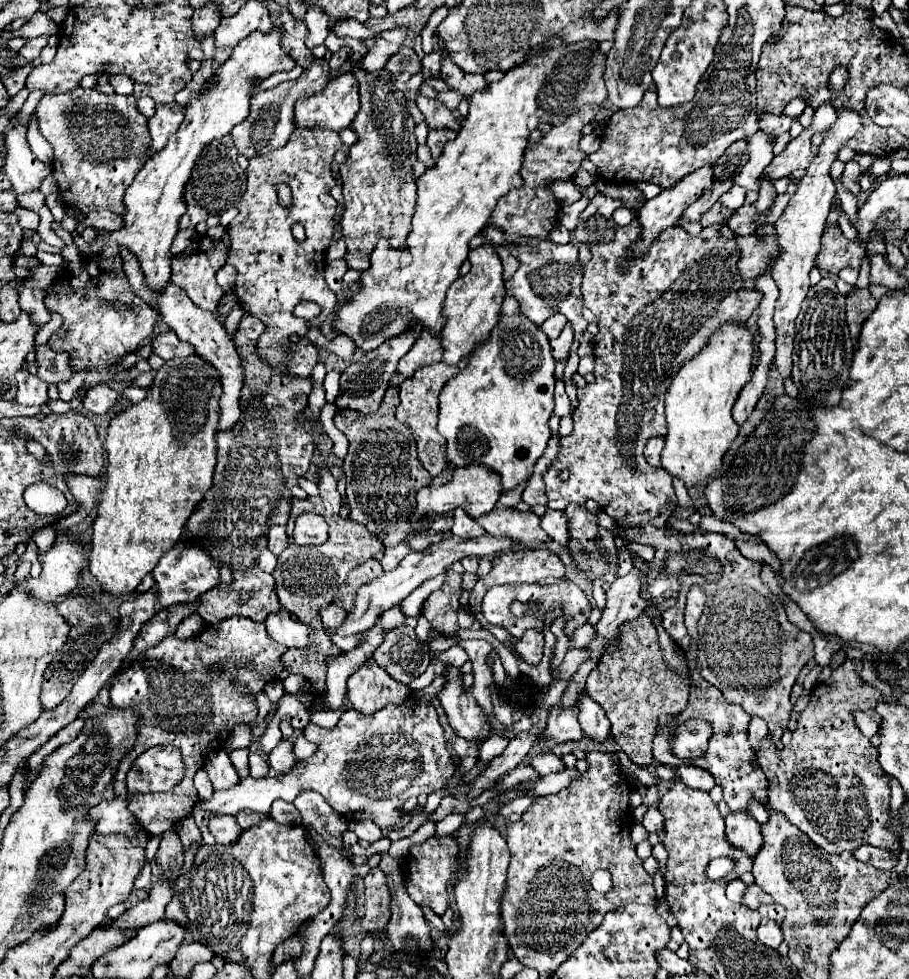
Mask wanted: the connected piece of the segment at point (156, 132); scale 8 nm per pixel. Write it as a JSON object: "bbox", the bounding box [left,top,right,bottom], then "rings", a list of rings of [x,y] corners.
{"bbox":[148,105,184,151],"rings":[[[156,105],[156,113],[148,119],[148,129],[152,135],[152,151],[158,151],[158,147],[166,145],[166,139],[170,139],[178,127],[184,121],[184,107],[180,105]]]}

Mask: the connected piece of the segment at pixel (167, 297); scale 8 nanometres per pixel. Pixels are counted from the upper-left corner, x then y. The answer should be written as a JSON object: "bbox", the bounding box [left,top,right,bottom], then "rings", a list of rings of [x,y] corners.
{"bbox":[124,259,244,431],"rings":[[[136,259],[136,265],[124,265],[124,273],[126,273],[126,279],[130,283],[130,289],[142,297],[146,303],[150,303],[150,307],[154,307],[162,321],[182,339],[182,341],[188,341],[194,345],[196,353],[200,357],[204,357],[208,363],[212,363],[214,367],[218,367],[220,375],[222,375],[222,399],[220,399],[220,425],[218,425],[218,431],[224,431],[224,429],[230,429],[238,417],[240,417],[240,407],[238,407],[238,399],[240,399],[240,389],[242,389],[242,383],[244,383],[244,373],[242,373],[242,361],[240,361],[240,355],[232,343],[232,337],[228,337],[224,325],[216,319],[214,313],[208,313],[208,311],[202,311],[200,307],[194,305],[194,301],[188,297],[188,293],[184,289],[180,289],[180,285],[172,285],[172,281],[166,283],[166,287],[162,291],[152,291],[148,285],[146,285],[146,277],[140,269],[140,261]]]}

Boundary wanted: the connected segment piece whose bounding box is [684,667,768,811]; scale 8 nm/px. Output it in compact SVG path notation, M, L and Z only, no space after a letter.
M698 667L690 669L690 701L684 709L684 717L698 717L710 723L712 737L708 743L706 755L690 761L696 767L710 771L716 779L716 785L724 789L724 801L730 811L746 811L750 797L756 797L760 803L766 803L768 783L764 771L758 767L756 755L748 743L748 723L750 715L736 703L728 703L720 689L710 685L698 671Z

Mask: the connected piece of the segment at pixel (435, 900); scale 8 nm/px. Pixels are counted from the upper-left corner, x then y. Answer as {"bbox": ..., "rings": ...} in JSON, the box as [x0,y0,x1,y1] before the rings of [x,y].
{"bbox":[404,837,460,915],"rings":[[[430,837],[428,841],[410,849],[406,857],[408,875],[404,879],[408,895],[422,907],[430,907],[436,915],[442,915],[448,909],[448,891],[446,887],[454,883],[456,871],[460,869],[458,861],[458,843],[454,837]]]}

